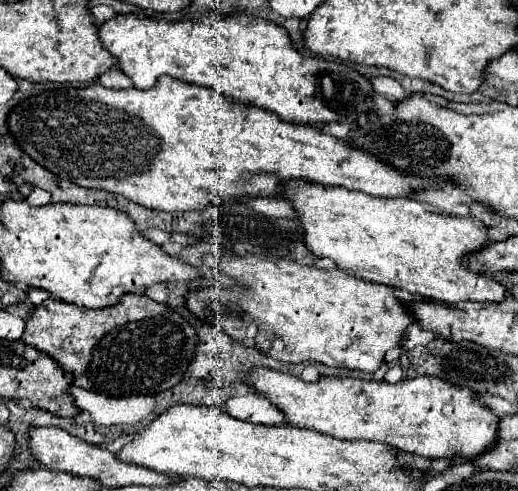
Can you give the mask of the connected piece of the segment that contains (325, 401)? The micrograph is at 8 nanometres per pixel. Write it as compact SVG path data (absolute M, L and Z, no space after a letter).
M256 366L252 372L246 374L246 384L250 384L256 392L264 394L270 402L276 402L276 406L280 406L280 410L284 410L284 418L288 418L288 424L290 426L298 426L298 428L310 428L314 432L320 432L320 434L326 434L326 436L336 436L340 440L370 440L370 442L382 442L382 444L388 444L392 448L398 448L402 452L410 452L410 454L418 454L418 456L424 456L424 458L454 458L454 456L462 456L462 458L474 458L478 456L480 452L484 452L488 446L494 444L496 440L496 426L498 426L498 416L492 414L488 408L480 406L478 402L474 402L474 394L464 388L464 386L454 386L450 382L444 382L440 378L434 378L434 376L418 376L418 378L404 378L396 384L390 384L386 380L356 380L356 378L338 378L338 376L324 376L320 378L318 382L304 382L302 378L296 378L292 374L282 374L278 370L272 370L272 368L264 368L264 366Z

